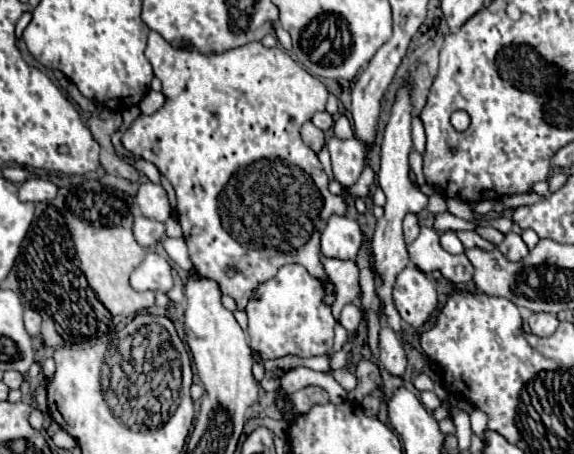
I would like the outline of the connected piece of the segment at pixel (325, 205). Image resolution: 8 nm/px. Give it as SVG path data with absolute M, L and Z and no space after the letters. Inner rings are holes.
M151 31L149 33L149 41L147 41L147 49L145 49L145 55L147 59L151 61L153 65L153 73L155 77L163 83L163 93L167 97L167 103L153 115L139 115L133 125L123 133L123 147L133 153L135 157L141 157L141 159L147 159L151 163L155 163L161 171L161 175L165 175L169 179L169 183L173 185L175 193L177 193L177 219L179 219L179 225L183 229L183 237L187 241L187 247L189 247L189 257L195 265L195 269L203 275L203 277L209 277L209 279L215 279L219 285L221 285L221 291L227 293L229 297L233 297L237 301L237 307L239 309L245 309L247 307L247 301L251 297L255 297L255 289L263 283L263 281L269 281L271 277L275 277L275 273L287 265L287 263L299 263L303 265L313 277L319 277L323 283L325 283L325 297L323 297L323 303L325 305L333 305L335 301L335 291L333 291L333 285L323 269L323 263L321 263L321 249L319 249L319 235L323 233L325 225L327 225L327 217L335 215L335 213L347 213L347 201L345 197L341 195L333 195L329 189L327 189L327 181L329 177L325 175L319 159L317 159L317 153L311 151L303 141L301 141L301 135L299 135L299 129L305 121L311 119L311 115L315 111L323 111L325 109L325 103L327 103L327 89L325 85L309 75L303 67L299 67L297 61L291 59L291 55L279 47L263 47L261 43L249 43L249 45L243 45L239 49L231 49L227 53L221 53L221 55L201 55L197 51L181 51L181 49L173 49L159 33ZM229 265L235 265L235 269L239 271L235 277L227 277L225 275L225 269Z

